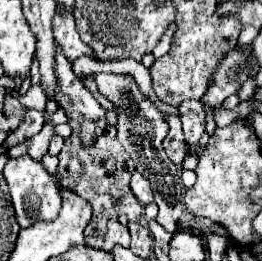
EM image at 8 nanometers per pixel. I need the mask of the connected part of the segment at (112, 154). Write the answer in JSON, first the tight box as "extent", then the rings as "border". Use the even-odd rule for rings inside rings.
{"extent":[57,49,143,237],"border":[[[57,49],[57,79],[59,93],[57,103],[65,109],[69,117],[69,127],[73,133],[65,139],[59,153],[59,175],[65,189],[75,191],[87,199],[93,207],[93,219],[85,229],[87,237],[101,237],[107,231],[109,217],[127,215],[129,221],[139,223],[143,217],[143,207],[131,193],[129,181],[135,171],[135,163],[129,159],[127,151],[117,141],[117,131],[105,119],[105,109],[95,101],[95,97],[85,89],[81,79],[73,73],[71,63]]]}

